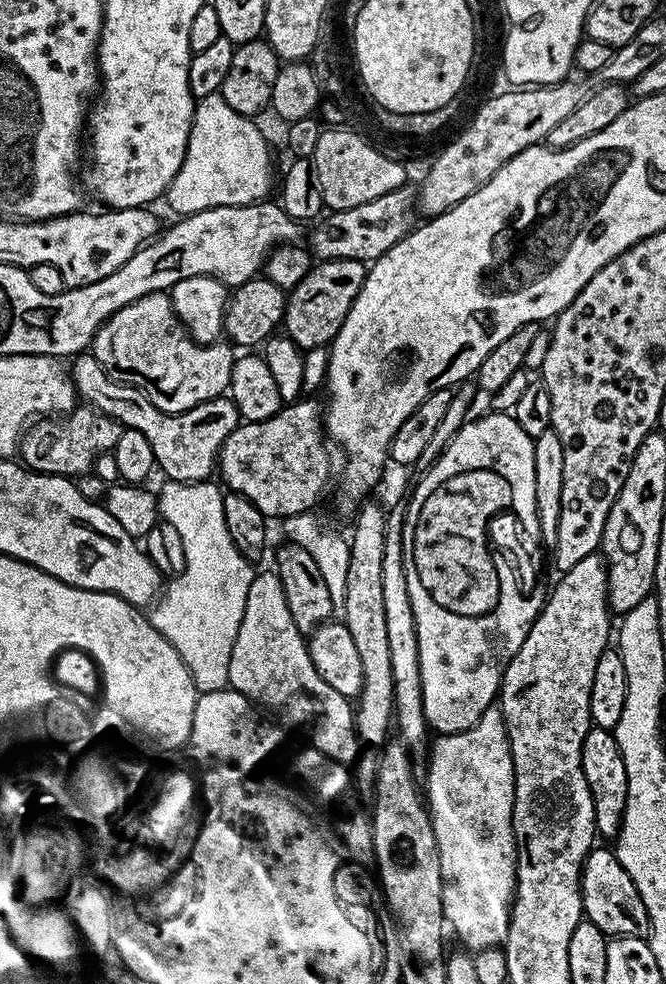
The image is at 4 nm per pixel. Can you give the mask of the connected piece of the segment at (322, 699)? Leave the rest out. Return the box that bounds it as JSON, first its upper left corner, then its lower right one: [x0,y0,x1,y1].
[228,571,362,766]

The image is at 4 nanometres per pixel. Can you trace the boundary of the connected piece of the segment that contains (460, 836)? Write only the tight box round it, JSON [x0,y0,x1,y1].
[426,707,516,953]

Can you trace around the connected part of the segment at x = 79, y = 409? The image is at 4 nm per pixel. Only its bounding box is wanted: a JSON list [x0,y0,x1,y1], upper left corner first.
[18,406,124,478]

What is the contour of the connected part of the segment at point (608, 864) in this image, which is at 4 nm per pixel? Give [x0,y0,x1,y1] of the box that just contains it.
[580,847,650,938]

